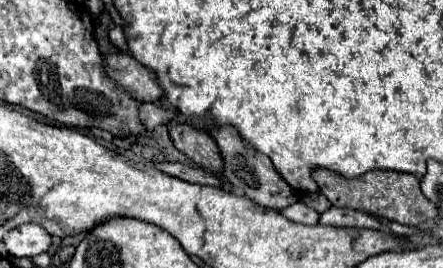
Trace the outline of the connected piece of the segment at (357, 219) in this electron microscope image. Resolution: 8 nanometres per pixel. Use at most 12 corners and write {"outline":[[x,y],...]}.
{"outline":[[329,207],[321,225],[379,229],[379,221],[363,211]]}

